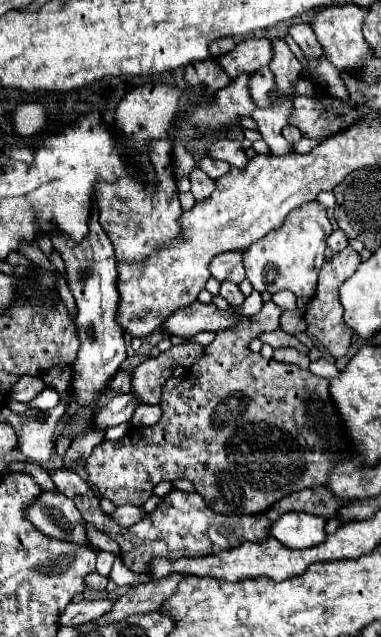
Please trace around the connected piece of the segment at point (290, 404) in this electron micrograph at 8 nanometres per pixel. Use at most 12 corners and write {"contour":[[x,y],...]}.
{"contour":[[215,333],[157,425],[103,441],[89,483],[141,507],[187,479],[257,515],[351,457],[329,381]]}

